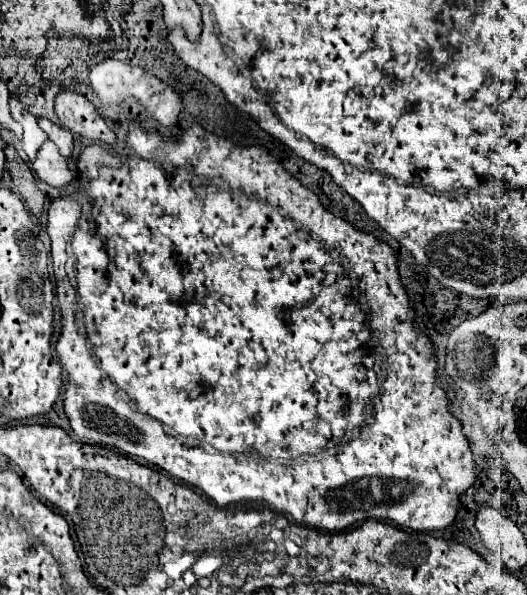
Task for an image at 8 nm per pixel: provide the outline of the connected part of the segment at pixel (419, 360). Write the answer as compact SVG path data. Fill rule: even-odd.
M132 122L132 123L131 123L131 124L130 124L130 126L129 126L129 131L128 131L128 135L127 135L127 141L126 141L126 142L127 142L127 145L126 145L126 148L127 148L127 149L128 149L128 150L130 150L130 151L132 151L132 152L134 152L134 153L135 153L135 154L136 154L136 156L135 156L135 154L129 154L129 156L127 156L127 160L125 160L125 162L127 162L127 166L125 166L125 164L117 164L117 166L99 166L99 174L97 174L97 178L91 178L91 180L89 180L89 184L87 184L87 192L85 192L85 200L83 200L83 204L81 204L81 206L79 206L79 204L73 204L73 202L71 202L71 196L57 196L57 198L53 198L53 200L51 200L51 202L49 202L49 212L47 212L47 234L49 234L49 238L51 238L51 254L53 254L53 266L55 266L55 272L61 272L61 274L63 274L63 278L61 278L61 286L59 286L59 296L57 296L57 298L59 298L59 308L61 308L61 334L59 334L59 340L57 340L57 344L55 344L55 352L57 352L57 356L59 356L59 362L61 362L61 368L63 368L63 370L65 370L65 374L67 374L67 380L65 380L65 390L63 390L63 410L65 410L65 414L67 414L67 418L69 418L69 424L71 424L71 430L73 430L73 434L75 434L75 436L77 436L77 438L79 438L79 440L81 440L81 442L91 442L91 444L101 444L101 446L109 446L109 448L119 448L119 450L121 450L121 452L125 452L125 454L129 454L129 456L133 456L133 458L141 458L141 460L145 460L145 462L149 462L149 464L153 464L153 466L159 466L159 468L161 468L161 470L165 470L165 472L169 472L169 474L171 474L171 476L173 476L173 478L179 478L179 480L183 480L183 482L187 482L187 484L191 484L191 486L195 486L195 488L201 488L201 490L203 490L203 492L205 492L205 494L207 494L207 496L209 496L209 498L211 498L211 500L213 500L213 502L215 502L215 504L219 504L219 506L225 506L225 504L233 504L233 502L237 502L237 503L243 503L243 501L245 501L245 502L253 502L253 501L254 501L254 502L255 502L255 503L261 503L261 504L262 504L262 503L263 503L263 504L265 504L265 505L267 505L267 506L269 506L269 507L270 507L270 508L271 508L271 509L272 509L272 510L277 510L277 512L279 512L279 514L285 514L285 516L291 516L291 518L293 518L293 520L295 520L295 522L297 522L297 524L309 524L309 526L315 526L315 528L321 528L321 530L329 530L329 532L339 532L339 530L345 530L345 528L349 528L349 526L355 526L355 524L359 524L359 522L363 522L363 520L381 520L381 522L393 522L393 524L395 524L395 526L401 526L401 528L409 528L409 530L415 530L415 532L433 532L433 530L443 530L443 528L447 528L447 526L449 526L449 524L451 524L451 522L453 522L453 518L455 518L455 516L457 516L457 510L459 510L459 496L461 496L461 494L463 494L463 492L465 492L465 490L467 490L467 488L469 488L469 486L473 486L473 482L475 482L475 478L477 478L477 474L475 474L475 462L473 462L473 454L471 454L471 450L469 450L469 442L467 442L467 438L465 438L465 436L463 436L463 428L461 428L461 422L459 422L459 420L457 420L457 418L455 418L455 416L453 416L453 414L451 414L451 412L449 412L449 398L447 398L447 392L445 392L445 390L443 390L443 388L441 388L441 386L439 386L439 382L437 382L437 356L435 356L435 344L433 344L433 342L431 342L431 338L429 338L429 336L427 336L427 334L425 334L425 332L423 332L423 330L421 330L421 328L419 328L419 326L417 326L417 324L415 324L415 310L413 310L413 306L411 306L411 300L409 300L409 294L407 294L407 290L405 290L405 286L403 286L403 284L401 284L401 278L399 278L399 270L397 270L397 254L395 254L395 250L393 250L393 248L391 248L391 246L389 246L389 244L385 244L385 242L379 242L379 240L377 240L377 238L375 238L375 236L371 236L371 234L367 234L367 232L361 232L361 230L357 230L357 228L355 228L355 226L351 226L351 224L349 224L349 222L345 222L345 220L341 220L341 218L337 218L337 216L333 216L333 214L331 214L331 212L329 212L329 210L325 210L325 208L323 208L323 204L321 204L321 200L319 200L319 198L317 198L317 194L313 194L313 192L311 192L311 190L307 190L307 188L305 188L305 186L303 186L303 184L301 184L301 182L299 182L299 180L297 180L297 178L293 178L293 176L291 176L291 174L289 174L289 172L287 172L287 170L285 170L285 168L283 168L283 166L281 166L281 164L279 164L279 162L277 162L277 160L275 160L275 158L273 158L273 156L271 156L271 154L269 154L269 152L267 152L267 150L265 150L265 148L263 148L263 146L257 146L257 144L249 144L249 146L243 146L243 144L237 144L237 142L231 142L231 140L229 140L229 138L219 138L219 136L215 136L215 134L211 134L211 132L207 132L207 130L205 130L205 128L203 128L203 126L199 126L199 124L191 124L191 126L189 126L189 128L185 128L185 130L181 130L181 136L171 136L171 138L165 138L165 136L159 136L159 134L147 134L147 132L145 132L145 130L143 130L143 129L142 129L142 128L141 128L141 127L140 127L140 124L139 124L139 123L137 123L137 122ZM168 164L170 164L170 167L172 167L172 168L173 168L173 172L165 172L165 166L167 166L167 165L168 165ZM203 176L205 176L205 178L209 178L209 180L213 180L213 178L215 178L215 182L217 182L217 184L219 184L219 186L223 186L223 188L233 188L233 190L241 190L241 186L243 186L243 188L245 188L245 194L243 194L243 192L231 192L231 190L223 190L223 188L217 188L217 186L215 186L215 184L211 184L211 182L207 182L207 180L205 180L205 178L203 178ZM297 226L299 226L299 228L307 228L307 230L309 230L309 232L311 232L311 234L313 234L313 236L315 236L315 238L319 238L319 240L323 240L323 242L325 242L325 244L333 244L333 248L331 248L331 252L333 252L333 254L335 254L335 256L341 256L341 264L343 264L343 266L345 266L345 268L343 268L343 266L341 266L341 264L339 264L339 262L337 262L337 260L335 260L335 258L333 258L333 256L331 256L331 254L329 254L329 250L327 250L327 248L325 248L325 246L323 246L323 244L321 244L321 242L317 242L317 240L313 240L313 238L311 238L311 236L309 236L309 234L307 234L307 232L305 232L305 230L299 230L299 228L297 228ZM65 242L71 242L71 248L73 248L73 256L75 256L75 280L77 280L77 294L75 294L75 286L73 286L73 284L71 284L71 280L69 280L69 278L67 278L67 276L65 276L65 266L63 266L63 264L65 264ZM347 274L349 274L349 276L351 276L351 280L353 280L353 282L359 282L359 292L357 292L357 290L353 290L353 288L351 288L351 280L349 280L349 276L347 276ZM77 298L79 298L79 308L81 308L81 310L83 310L83 316L85 316L85 330L87 330L87 340L89 340L89 342L87 342L87 340L85 340L85 336L81 336L81 328L79 328L79 326L81 326L81 324L79 324L79 320L77 320L77 312L79 312L79 308L77 308ZM365 314L367 314L367 316L369 316L369 320L371 320L371 330L373 330L373 336L377 336L377 348L381 348L381 350L383 350L383 360L381 360L381 364L383 364L383 368L385 368L385 372L387 372L387 376L379 376L379 380L381 380L381 388L382 388L382 391L385 391L385 392L381 392L381 388L379 388L379 384L377 384L377 374L375 374L375 370L373 370L373 364L375 364L375 356L373 356L373 348L375 348L375 340L373 340L373 336L371 336L371 330L369 330L369 326L365 326ZM109 378L111 378L111 380L113 380L113 382L115 382L115 384L117 384L117 386L119 386L119 388L121 388L121 390L123 390L123 392L127 392L127 396L129 396L129 399L130 399L130 400L131 400L131 402L130 402L130 403L131 403L131 404L129 404L129 402L127 402L127 400L125 400L125 398L121 398L121 400L117 400L117 394L115 394L115 384L113 384L113 382L111 382L111 380L109 380ZM365 415L366 415L366 416L368 416L368 417L370 417L370 418L369 418L369 419L372 419L372 421L371 421L371 420L369 420L369 422L367 422L367 424L365 424ZM347 432L349 432L349 436L345 436L345 444L343 444L343 446L341 446L341 448L331 448L331 444L339 444L339 440L341 440L341 438L343 438L343 434L347 434ZM253 452L258 452L258 454L259 454L259 455L260 455L260 456L261 456L261 457L272 457L272 458L251 458L251 456L253 456Z

